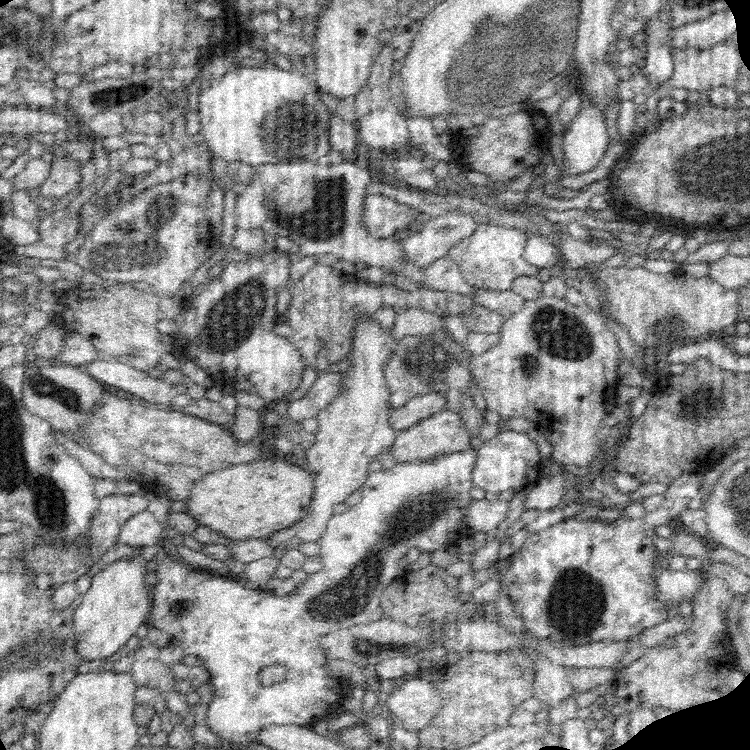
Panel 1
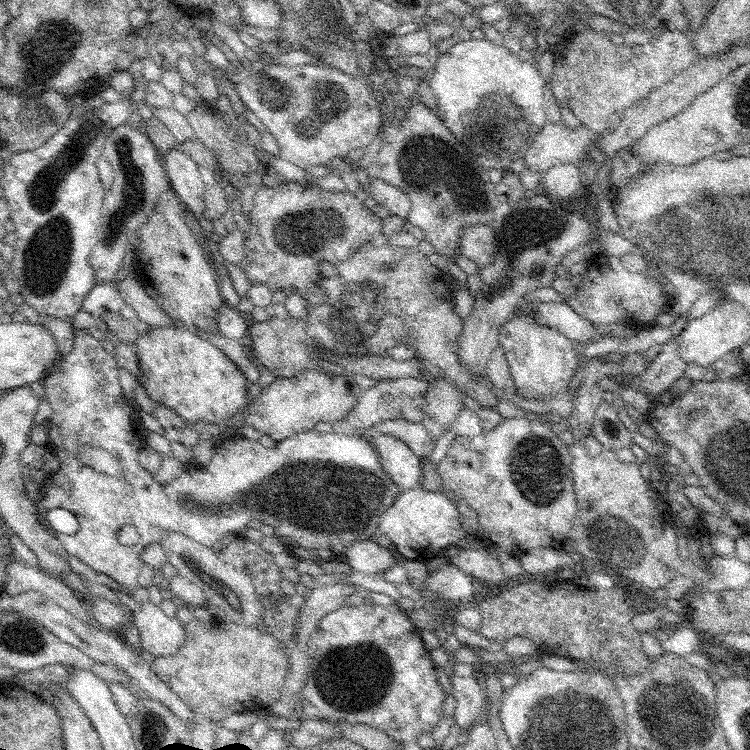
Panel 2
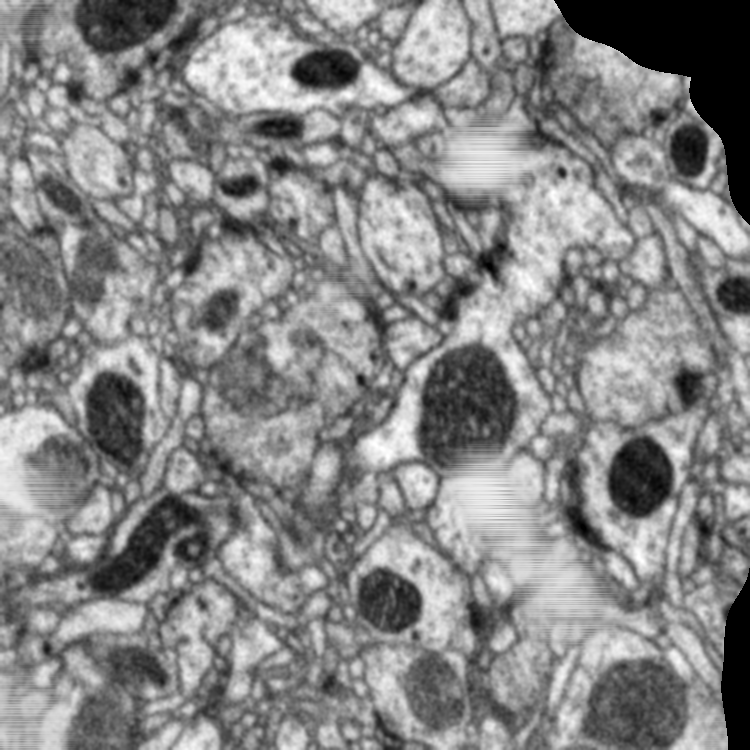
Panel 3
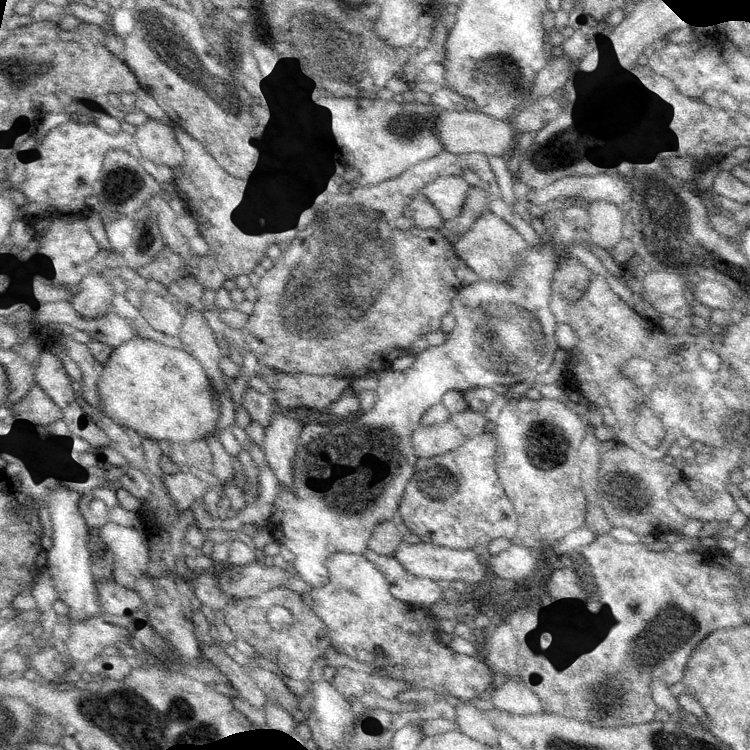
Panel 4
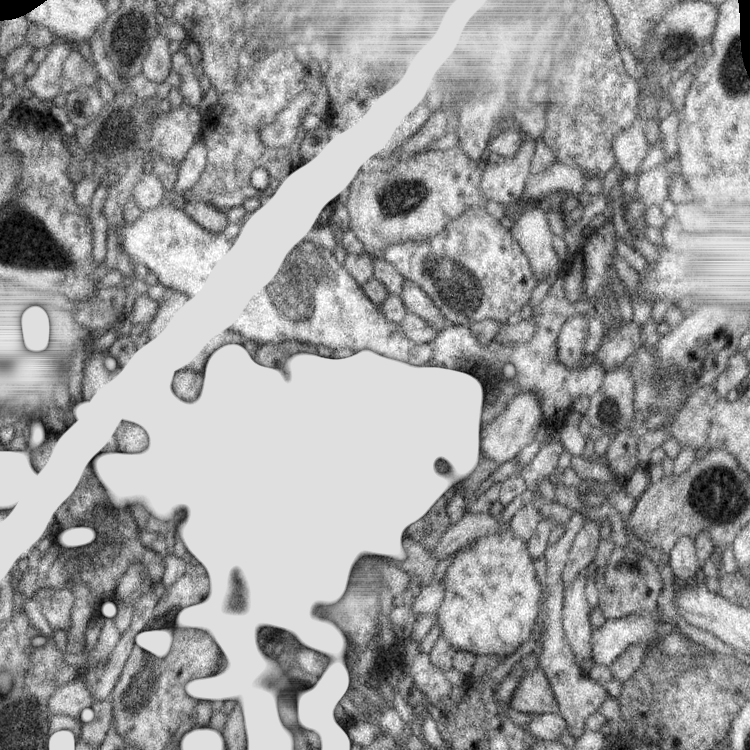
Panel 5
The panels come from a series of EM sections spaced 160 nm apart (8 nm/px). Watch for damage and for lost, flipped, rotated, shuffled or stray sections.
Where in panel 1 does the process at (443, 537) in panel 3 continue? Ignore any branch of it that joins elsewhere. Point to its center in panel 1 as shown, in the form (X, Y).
(510, 459)

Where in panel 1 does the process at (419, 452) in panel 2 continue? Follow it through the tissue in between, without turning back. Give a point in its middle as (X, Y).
(422, 405)

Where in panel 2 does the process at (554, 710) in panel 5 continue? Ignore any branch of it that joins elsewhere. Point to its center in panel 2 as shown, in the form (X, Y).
(12, 420)

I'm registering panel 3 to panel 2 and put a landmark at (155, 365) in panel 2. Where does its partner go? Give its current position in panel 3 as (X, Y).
(397, 205)

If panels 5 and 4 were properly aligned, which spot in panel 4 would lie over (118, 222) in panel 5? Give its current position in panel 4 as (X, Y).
(590, 200)

